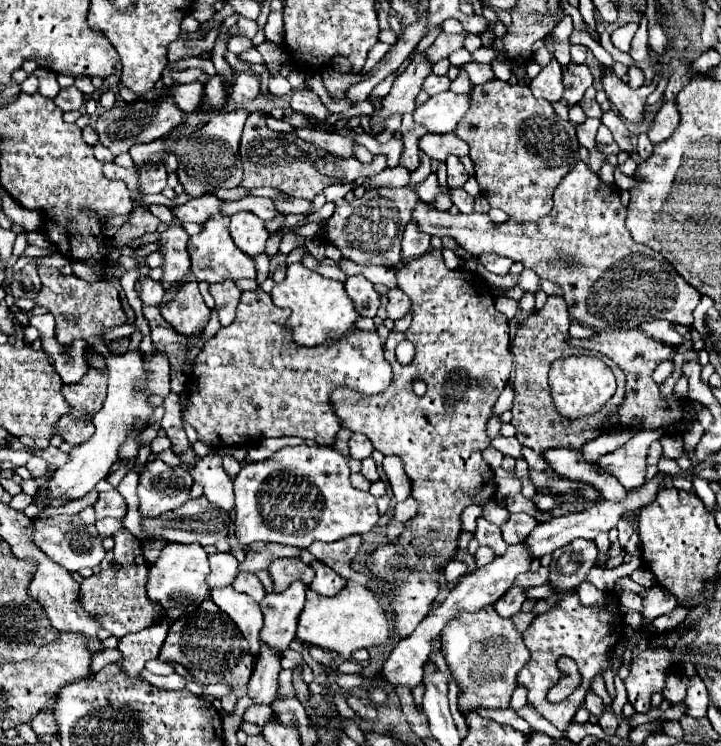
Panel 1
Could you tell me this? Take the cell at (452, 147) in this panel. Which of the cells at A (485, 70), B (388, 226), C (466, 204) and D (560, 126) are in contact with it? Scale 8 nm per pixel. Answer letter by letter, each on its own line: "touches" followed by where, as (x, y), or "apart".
A: apart
B: touches (426, 154)
C: apart
D: touches (464, 140)

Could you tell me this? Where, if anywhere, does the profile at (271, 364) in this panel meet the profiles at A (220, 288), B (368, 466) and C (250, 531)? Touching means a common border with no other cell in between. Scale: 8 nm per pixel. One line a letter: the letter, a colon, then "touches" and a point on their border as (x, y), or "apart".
A: touches (234, 312)
B: apart
C: touches (324, 445)

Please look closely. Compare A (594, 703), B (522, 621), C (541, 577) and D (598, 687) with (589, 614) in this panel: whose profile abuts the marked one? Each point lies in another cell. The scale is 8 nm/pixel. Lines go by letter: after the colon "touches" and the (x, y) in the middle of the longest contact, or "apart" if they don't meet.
A: touches (584, 696)
B: touches (530, 625)
C: apart
D: touches (593, 678)

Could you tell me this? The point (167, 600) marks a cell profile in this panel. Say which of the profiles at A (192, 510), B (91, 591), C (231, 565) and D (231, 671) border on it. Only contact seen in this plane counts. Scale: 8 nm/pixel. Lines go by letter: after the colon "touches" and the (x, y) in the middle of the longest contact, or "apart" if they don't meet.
A: touches (187, 543)
B: touches (154, 599)
C: touches (208, 572)
D: touches (190, 612)

